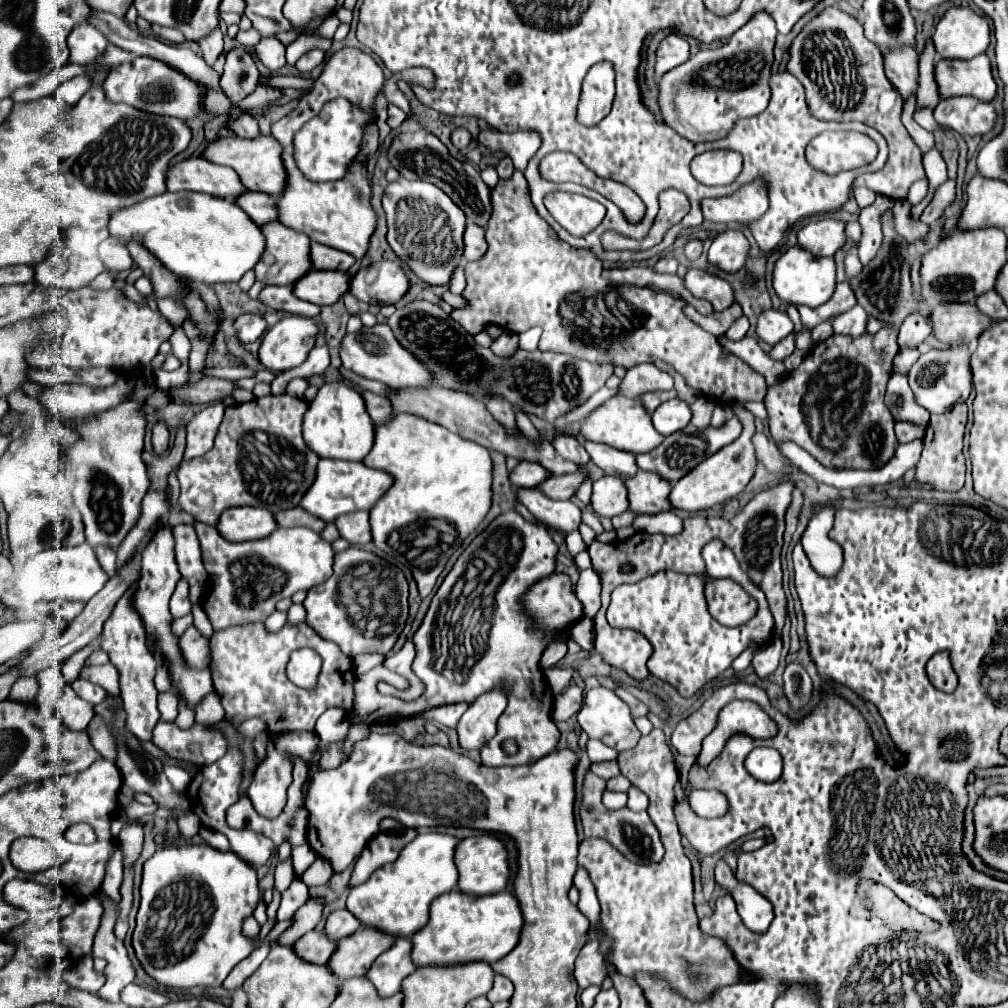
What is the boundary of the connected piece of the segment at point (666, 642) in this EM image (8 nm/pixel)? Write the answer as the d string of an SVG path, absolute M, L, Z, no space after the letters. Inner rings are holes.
M711 540L703 548L702 557L706 564L704 574L687 576L673 570L663 570L663 572L657 572L655 576L647 576L637 584L623 584L613 590L611 604L607 610L607 620L611 626L637 630L651 642L653 656L649 658L649 664L647 664L649 672L661 678L663 682L669 682L685 698L693 696L703 684L719 676L719 672L727 670L731 662L751 642L769 640L774 624L763 592L745 576L745 572L739 568L739 562L735 560L729 548L725 548L719 540ZM709 578L731 578L739 583L746 592L749 592L749 596L757 598L757 604L759 604L757 614L747 624L733 628L733 632L729 628L727 632L725 626L717 624L717 620L707 610L704 587Z

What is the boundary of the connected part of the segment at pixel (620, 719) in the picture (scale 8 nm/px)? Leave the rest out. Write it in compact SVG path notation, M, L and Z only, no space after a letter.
M603 686L593 688L593 690L587 692L585 706L577 714L577 720L579 720L581 728L587 732L589 738L597 738L603 744L607 744L609 748L615 748L617 752L633 748L639 742L639 738L641 738L641 732L637 730L637 726L633 722L629 706L613 690L607 690Z

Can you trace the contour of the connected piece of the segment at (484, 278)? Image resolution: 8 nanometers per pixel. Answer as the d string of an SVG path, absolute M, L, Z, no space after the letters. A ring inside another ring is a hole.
M515 170L515 174L509 180L499 180L495 190L491 192L491 200L495 204L495 216L491 216L491 224L487 224L485 238L487 238L487 252L483 258L469 262L465 266L465 276L467 276L467 286L463 290L465 306L455 308L451 312L451 318L459 322L469 334L479 334L483 326L495 324L501 328L507 328L515 334L527 332L531 326L541 326L543 336L541 336L541 350L549 352L561 352L575 356L579 360L587 360L593 364L613 364L613 366L623 366L625 370L643 364L643 362L655 362L663 360L665 364L671 364L675 372L683 374L689 386L697 388L703 394L715 394L717 400L735 400L735 402L749 402L757 400L763 402L767 394L767 384L765 378L753 368L743 362L735 355L725 354L721 346L717 344L717 338L709 332L705 332L697 322L689 320L687 314L683 312L685 300L679 296L671 296L665 292L655 292L649 286L611 286L601 278L601 262L599 258L585 248L573 248L569 244L563 244L559 236L555 236L553 228L535 212L531 200L529 200L529 190L527 190L527 180L525 176ZM581 292L583 300L579 296L573 296L573 312L559 312L559 304L565 300L565 296ZM567 328L573 328L581 332L581 336L571 336Z

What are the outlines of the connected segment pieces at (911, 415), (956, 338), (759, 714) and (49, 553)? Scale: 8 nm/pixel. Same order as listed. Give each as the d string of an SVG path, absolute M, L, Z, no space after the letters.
M893 374L889 384L887 384L887 396L885 396L885 404L891 410L891 414L895 416L895 420L907 420L907 422L915 422L921 426L927 426L929 420L929 412L917 404L909 384L907 384L907 376L905 374Z
M937 304L931 308L929 322L933 328L933 336L943 344L973 344L989 326L989 320L975 308L975 304Z
M733 700L717 716L715 730L703 740L703 750L697 758L699 764L715 760L727 740L735 734L745 734L755 740L767 740L777 734L777 724L765 714L765 710L751 700Z
M85 542L75 548L59 548L59 550L43 550L33 560L25 564L25 594L35 594L35 600L83 600L89 602L109 580L103 572L101 564L93 548Z

